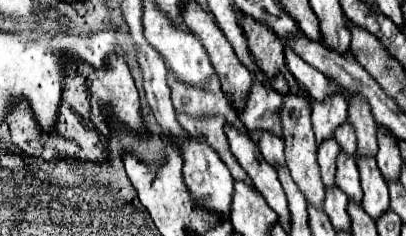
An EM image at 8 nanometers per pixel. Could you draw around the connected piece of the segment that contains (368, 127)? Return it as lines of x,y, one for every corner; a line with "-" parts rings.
352,95
352,103
348,105
348,121
354,125
356,137
358,137
356,155
374,157
378,151
378,143
376,143
378,123
374,121
368,103
364,103
364,99
360,99
360,95

